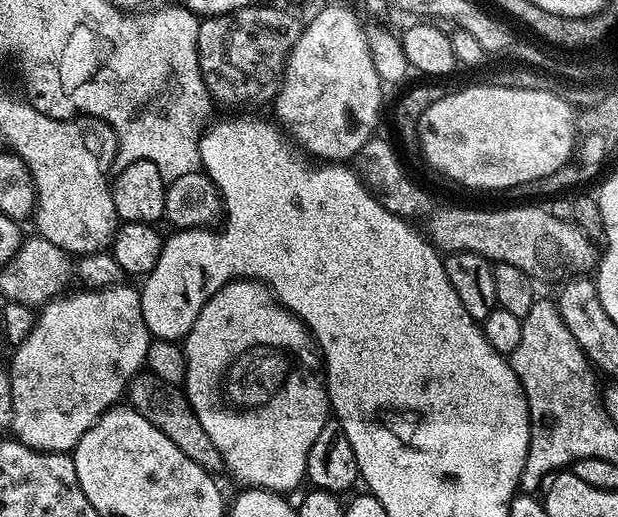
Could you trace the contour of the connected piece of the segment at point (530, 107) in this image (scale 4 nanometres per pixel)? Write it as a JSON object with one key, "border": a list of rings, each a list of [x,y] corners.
{"border":[[[498,84],[492,86],[467,86],[464,90],[455,90],[444,93],[441,100],[429,104],[425,108],[425,116],[421,116],[419,125],[419,136],[417,146],[423,149],[423,154],[427,157],[427,162],[435,170],[440,170],[447,178],[452,178],[455,182],[460,182],[463,186],[472,186],[475,190],[503,190],[510,191],[512,186],[520,186],[526,182],[532,182],[538,178],[549,176],[550,173],[557,172],[559,168],[567,162],[572,161],[573,152],[571,151],[572,132],[575,130],[575,115],[570,102],[561,98],[559,93],[554,90],[526,90],[525,88],[505,88]]]}

